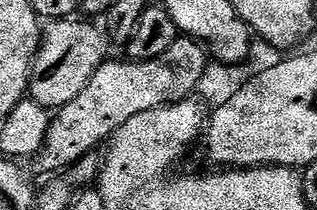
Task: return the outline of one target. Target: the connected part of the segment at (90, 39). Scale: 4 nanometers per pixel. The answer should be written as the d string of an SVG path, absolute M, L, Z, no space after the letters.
M75 17L52 20L43 27L42 37L40 40L40 50L36 54L36 59L32 62L32 75L28 78L28 94L31 101L37 102L45 108L59 108L70 104L86 84L98 72L98 68L109 57L108 42L105 31L96 26L91 26L88 22L76 22Z

